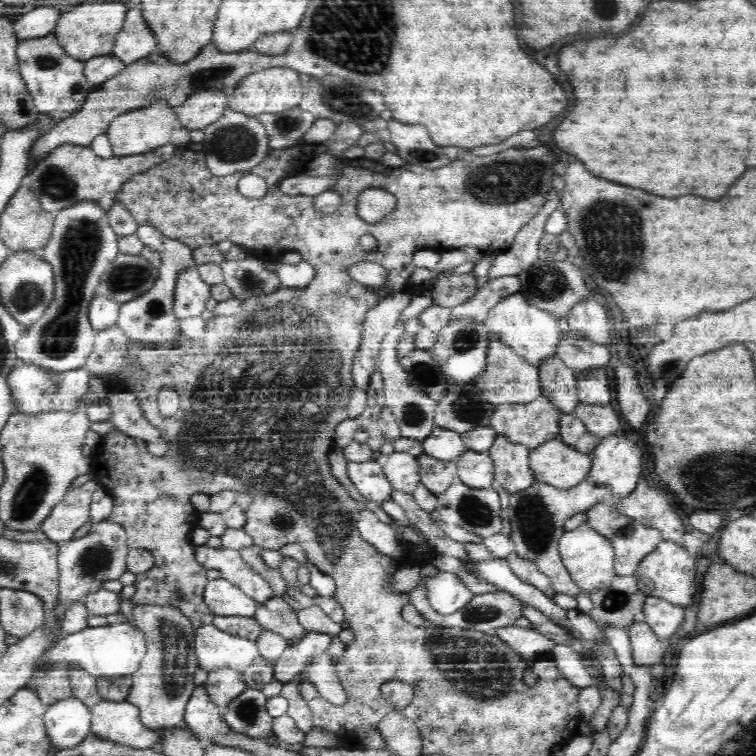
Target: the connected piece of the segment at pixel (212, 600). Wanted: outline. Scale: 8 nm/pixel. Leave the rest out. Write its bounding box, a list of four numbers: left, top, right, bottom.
[204,578,259,616]

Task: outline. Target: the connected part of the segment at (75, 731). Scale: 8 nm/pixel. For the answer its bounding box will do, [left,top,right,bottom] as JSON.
[43,696,91,749]

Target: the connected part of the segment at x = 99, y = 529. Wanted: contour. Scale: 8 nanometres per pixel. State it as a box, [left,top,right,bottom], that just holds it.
[54,520,131,626]

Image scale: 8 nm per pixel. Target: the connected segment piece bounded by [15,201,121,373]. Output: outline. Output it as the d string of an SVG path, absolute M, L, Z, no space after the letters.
M84 201L55 214L51 237L38 252L54 272L54 298L40 320L26 328L16 343L15 354L21 362L58 373L85 366L96 335L88 316L90 302L103 273L120 252L118 235L112 230L106 211L94 201Z

